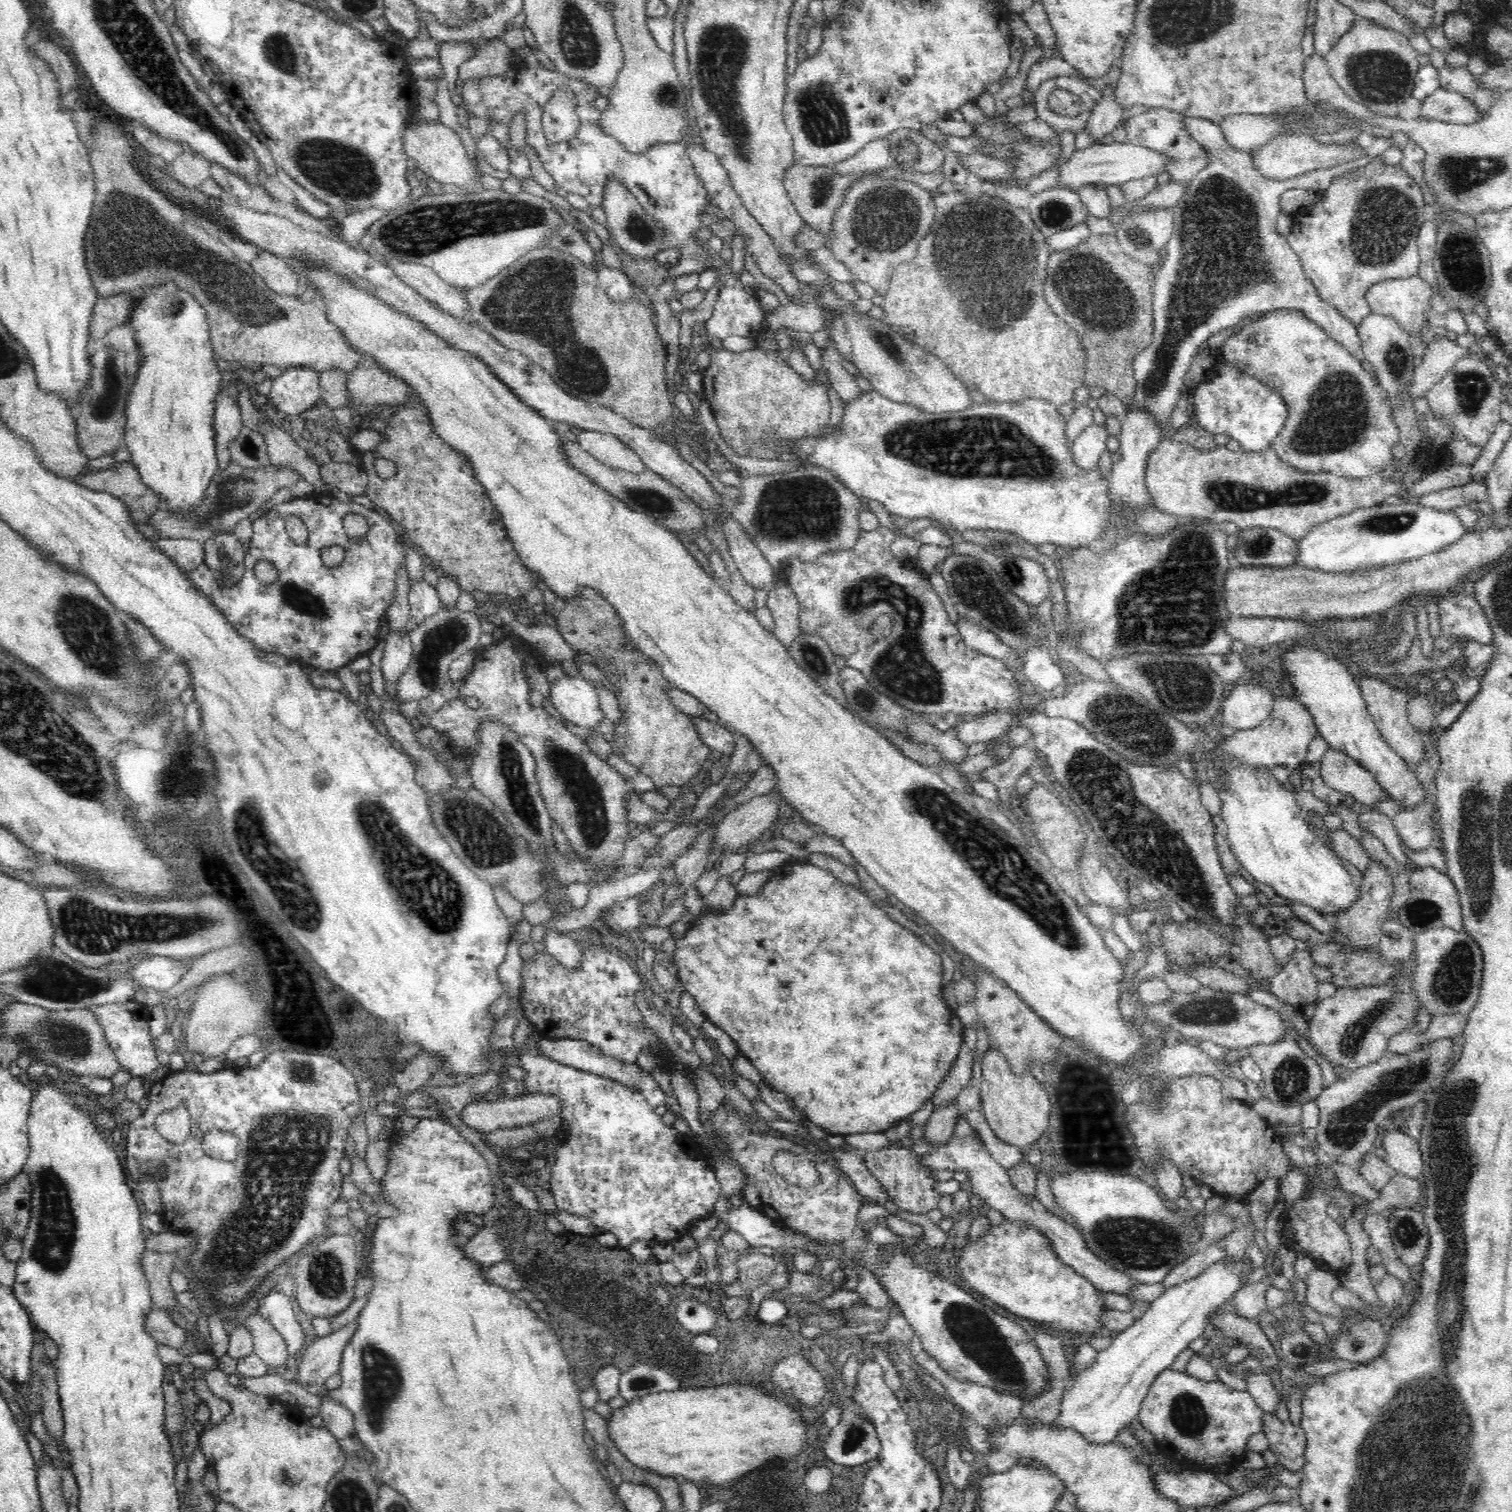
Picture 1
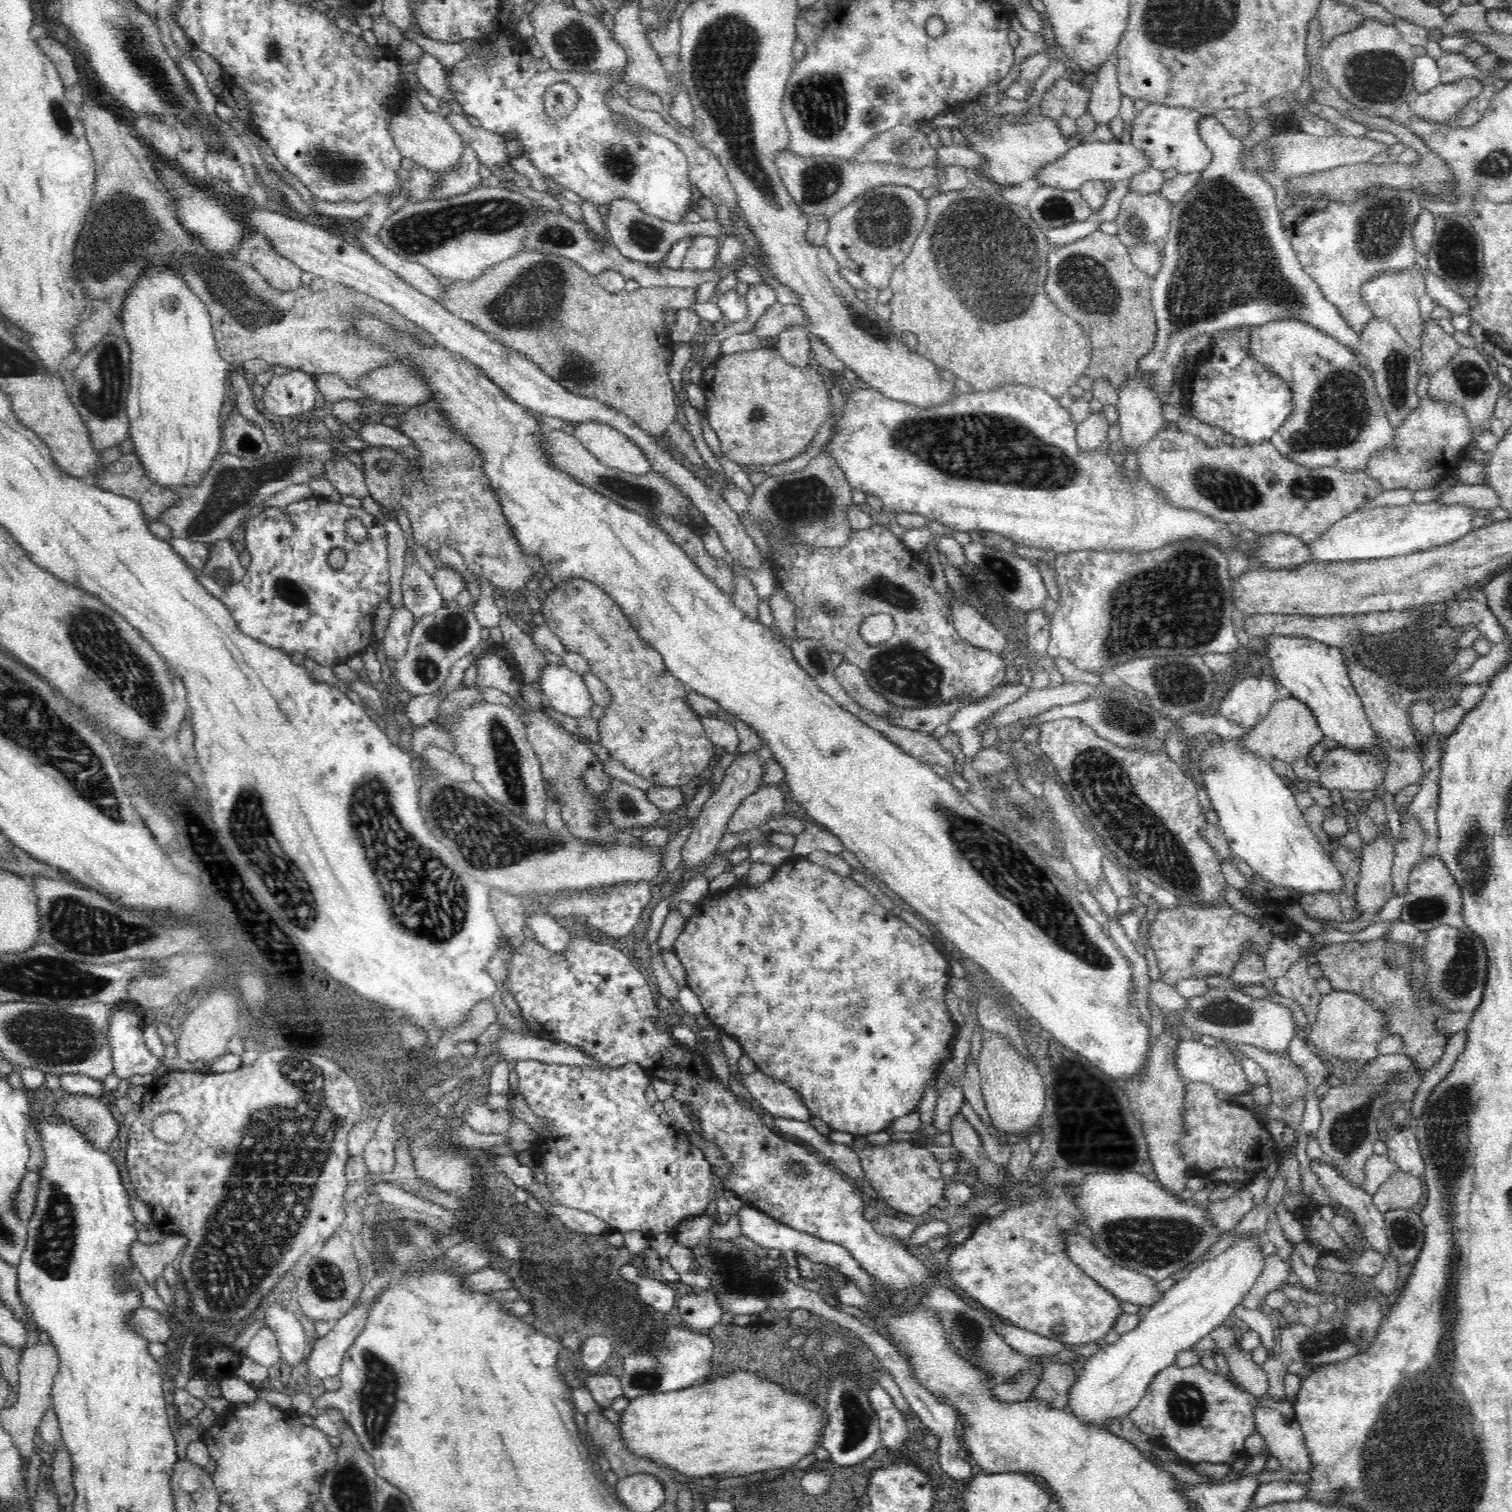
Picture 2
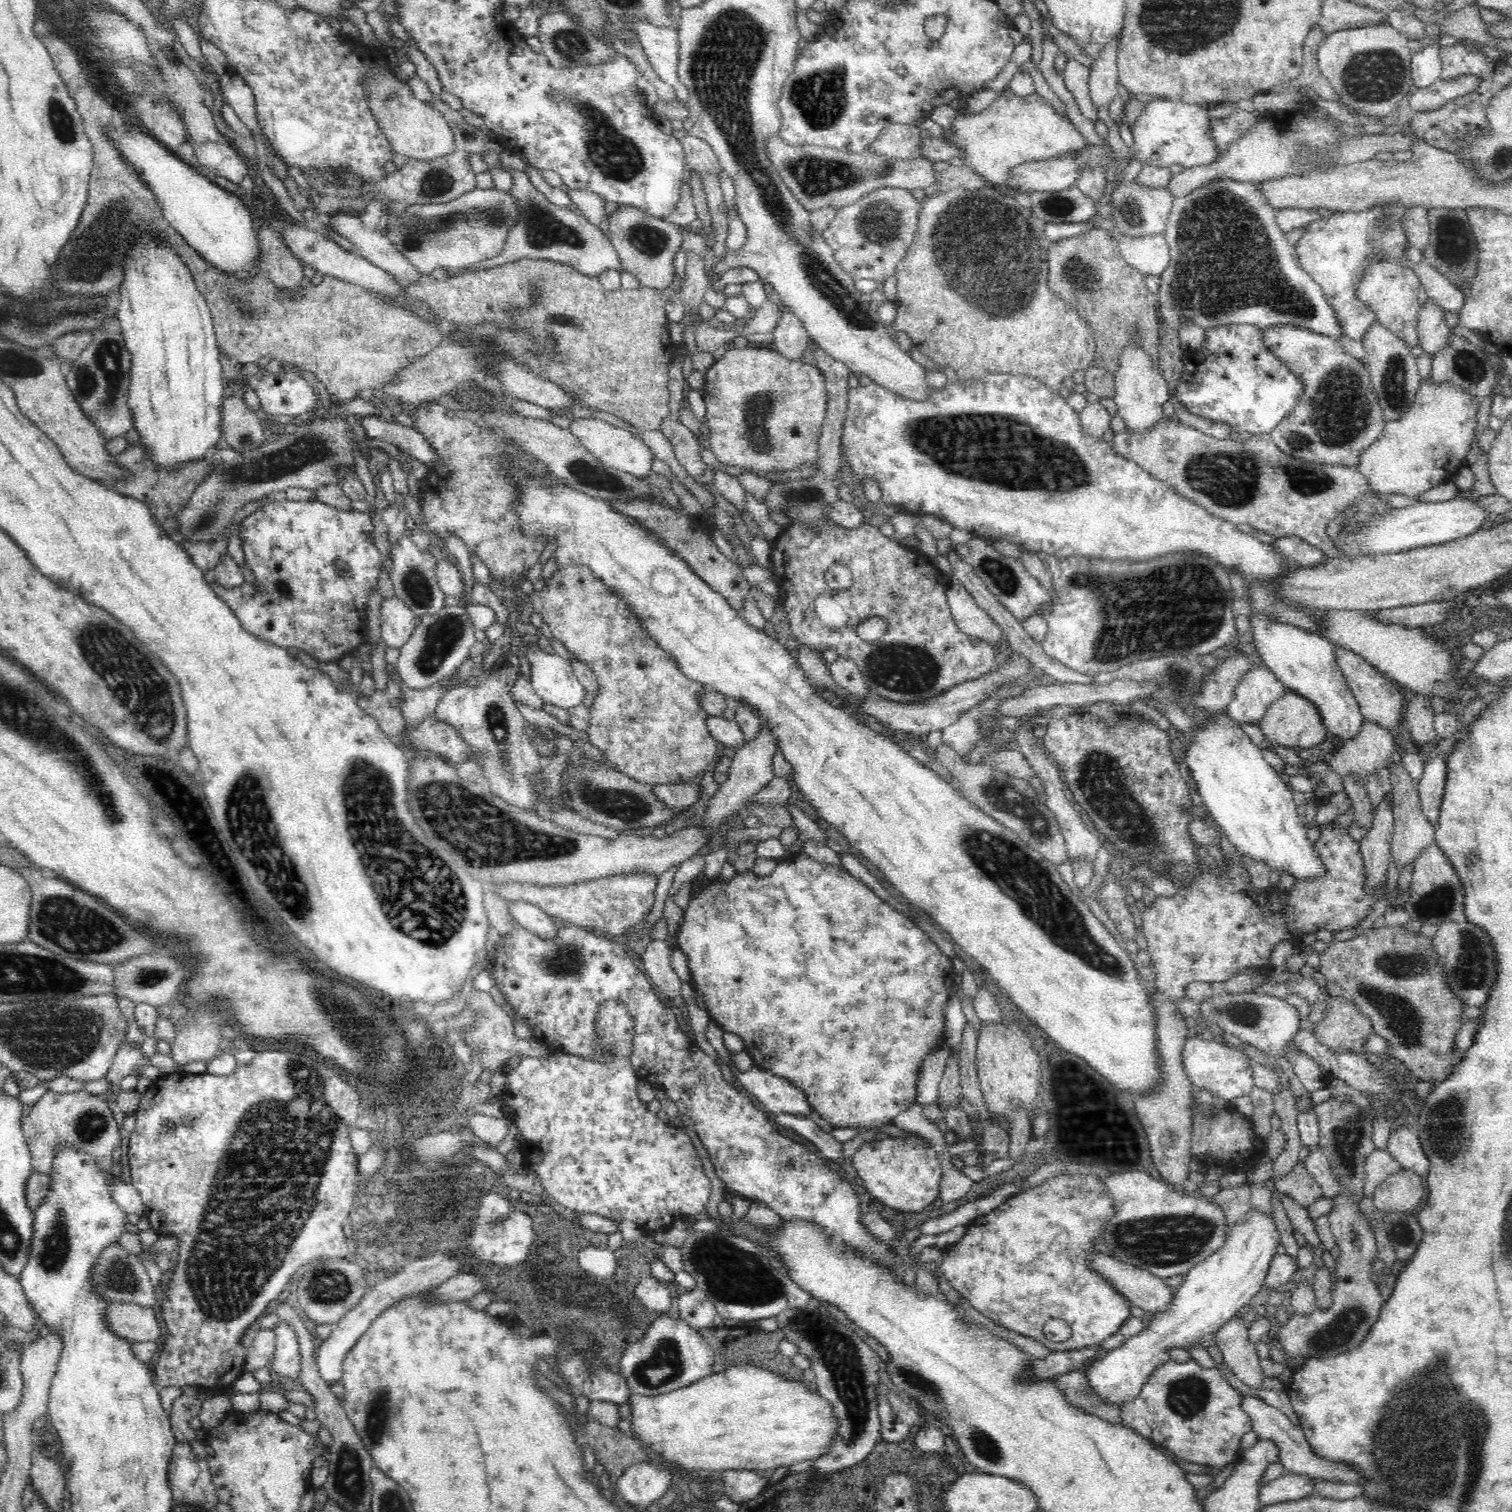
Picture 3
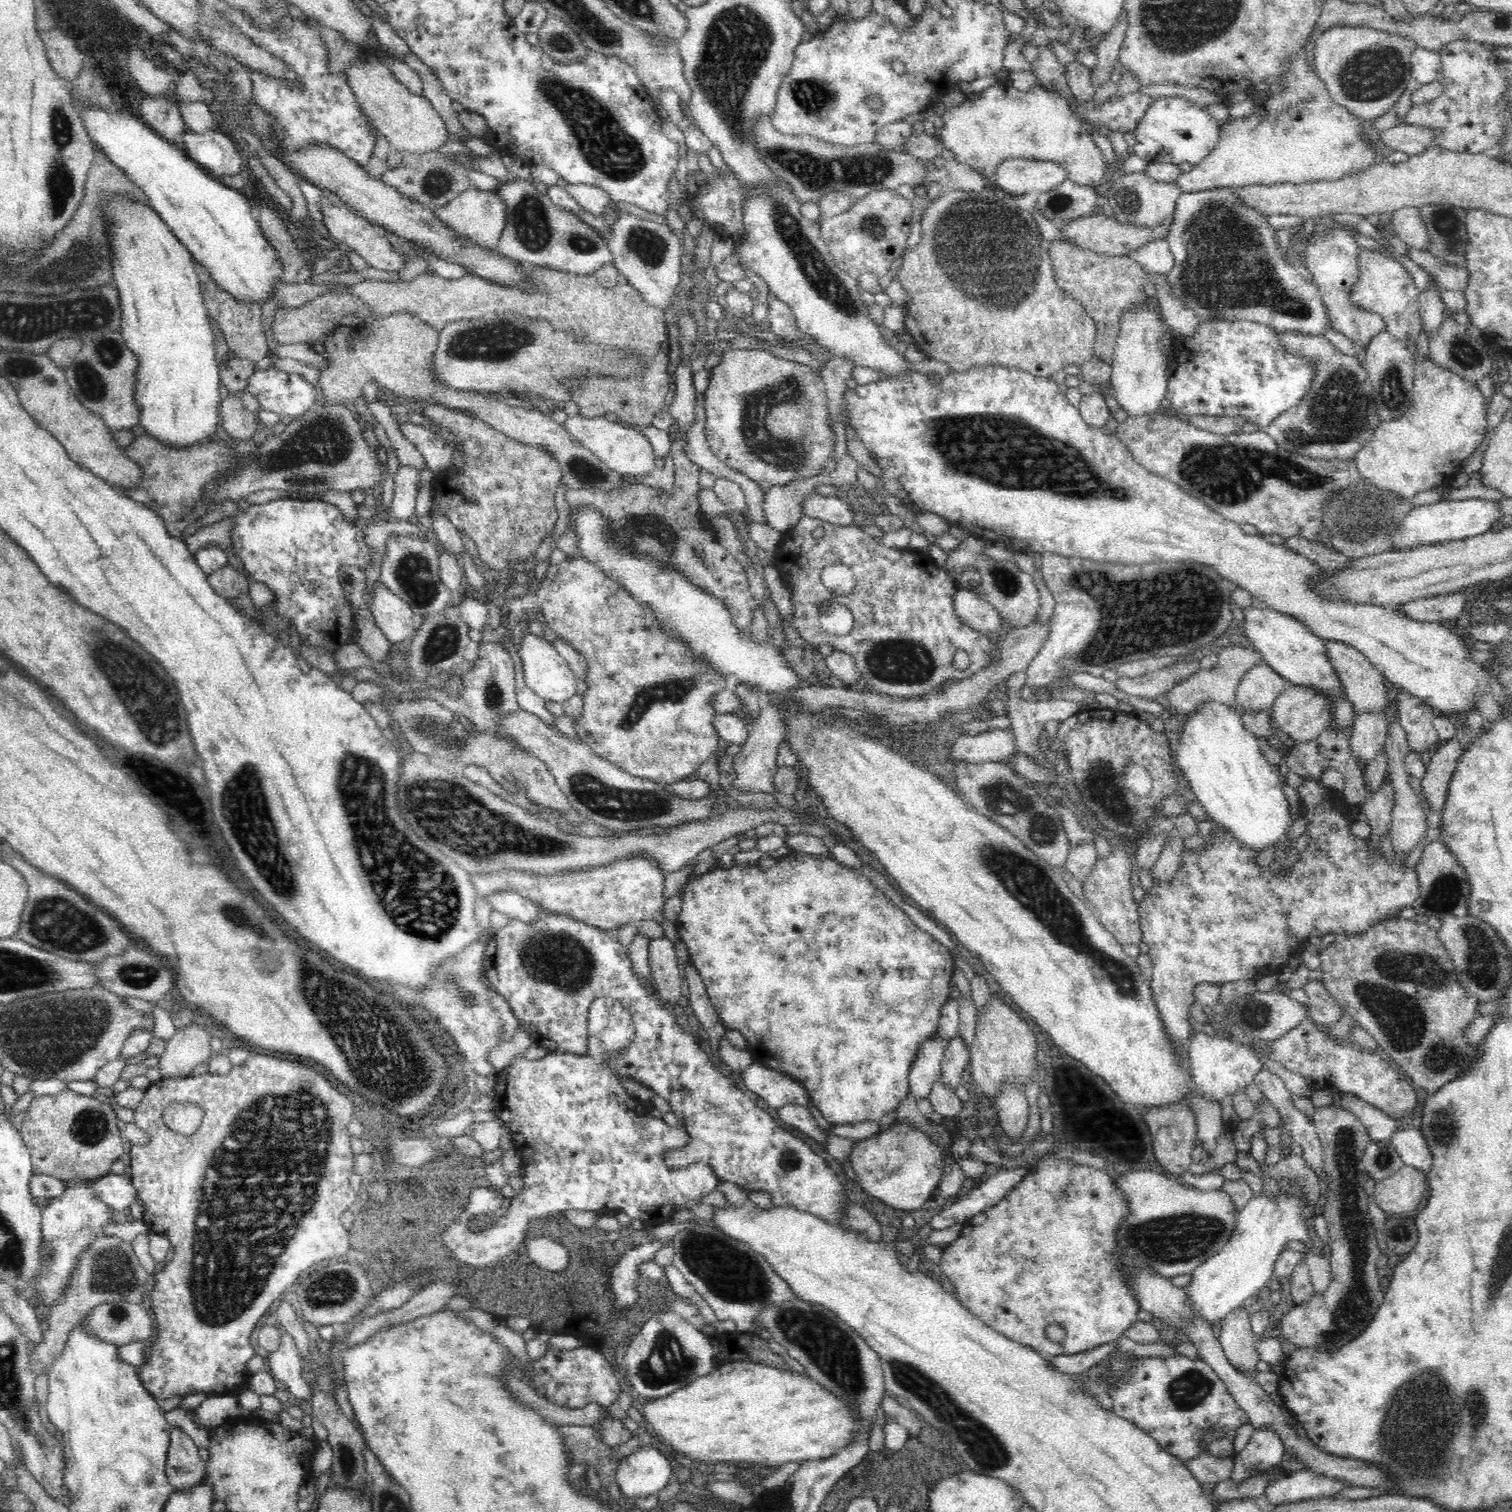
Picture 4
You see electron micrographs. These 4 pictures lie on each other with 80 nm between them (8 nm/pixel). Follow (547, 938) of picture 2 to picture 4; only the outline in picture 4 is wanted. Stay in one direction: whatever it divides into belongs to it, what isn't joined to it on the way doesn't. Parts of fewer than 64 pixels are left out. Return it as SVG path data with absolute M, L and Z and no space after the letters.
M492 892L486 896L492 910L498 910L511 919L534 924L540 916L539 905L517 892Z

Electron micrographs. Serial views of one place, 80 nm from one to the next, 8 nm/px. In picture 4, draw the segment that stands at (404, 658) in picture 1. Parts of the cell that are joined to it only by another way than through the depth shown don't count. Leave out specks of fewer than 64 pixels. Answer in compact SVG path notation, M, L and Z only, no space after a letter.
M381 581L375 584L374 593L368 602L376 626L391 643L402 642L415 634L412 625L414 612L406 602L390 593Z

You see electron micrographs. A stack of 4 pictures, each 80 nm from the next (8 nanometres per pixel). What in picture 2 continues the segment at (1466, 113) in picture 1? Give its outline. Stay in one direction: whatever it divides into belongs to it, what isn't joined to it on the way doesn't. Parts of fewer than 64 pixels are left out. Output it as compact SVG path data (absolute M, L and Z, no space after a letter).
M1463 79L1453 84L1440 84L1413 103L1413 113L1427 121L1442 122L1454 119L1482 90L1482 83Z

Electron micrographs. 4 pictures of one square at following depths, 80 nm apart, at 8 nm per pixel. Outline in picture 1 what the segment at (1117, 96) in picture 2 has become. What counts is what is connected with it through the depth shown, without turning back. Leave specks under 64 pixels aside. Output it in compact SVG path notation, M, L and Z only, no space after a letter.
M1111 86L1104 88L1101 102L1093 110L1090 116L1088 126L1088 135L1093 144L1104 144L1102 139L1116 130L1121 124L1121 118L1124 110L1120 103L1116 101L1116 92Z

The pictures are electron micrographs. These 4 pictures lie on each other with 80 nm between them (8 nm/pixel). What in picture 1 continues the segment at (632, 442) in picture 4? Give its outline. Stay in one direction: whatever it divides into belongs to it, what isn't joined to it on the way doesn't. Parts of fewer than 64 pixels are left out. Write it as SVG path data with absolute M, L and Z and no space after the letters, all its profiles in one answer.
M577 430L577 441L596 460L610 468L640 474L647 469L643 460L626 443L610 433Z

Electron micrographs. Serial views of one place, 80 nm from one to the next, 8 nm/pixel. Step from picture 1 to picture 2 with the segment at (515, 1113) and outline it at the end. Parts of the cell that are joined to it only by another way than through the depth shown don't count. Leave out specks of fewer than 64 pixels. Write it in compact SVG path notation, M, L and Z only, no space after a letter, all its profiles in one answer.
M468 1101L463 1112L463 1123L480 1134L501 1135L508 1132L514 1122L514 1113L508 1109L492 1111L484 1102Z

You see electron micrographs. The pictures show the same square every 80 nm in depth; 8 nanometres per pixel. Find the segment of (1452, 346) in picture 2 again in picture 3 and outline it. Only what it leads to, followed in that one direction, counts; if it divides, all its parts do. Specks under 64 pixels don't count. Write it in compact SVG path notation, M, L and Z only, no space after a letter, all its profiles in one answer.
M1431 298L1419 312L1419 344L1426 354L1434 357L1438 350L1444 350L1449 344L1451 330L1446 325L1444 310Z

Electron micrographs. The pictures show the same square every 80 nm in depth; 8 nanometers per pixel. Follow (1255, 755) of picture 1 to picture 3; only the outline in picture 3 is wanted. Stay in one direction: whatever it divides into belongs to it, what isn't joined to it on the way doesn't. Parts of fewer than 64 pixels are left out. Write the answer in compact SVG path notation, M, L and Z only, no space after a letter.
M1289 689L1285 691L1282 698L1268 707L1266 714L1257 725L1268 740L1269 746L1272 746L1272 744L1274 746L1286 746L1286 748L1293 748L1297 752L1316 746L1316 744L1320 744L1329 738L1315 704L1299 694L1294 694Z

